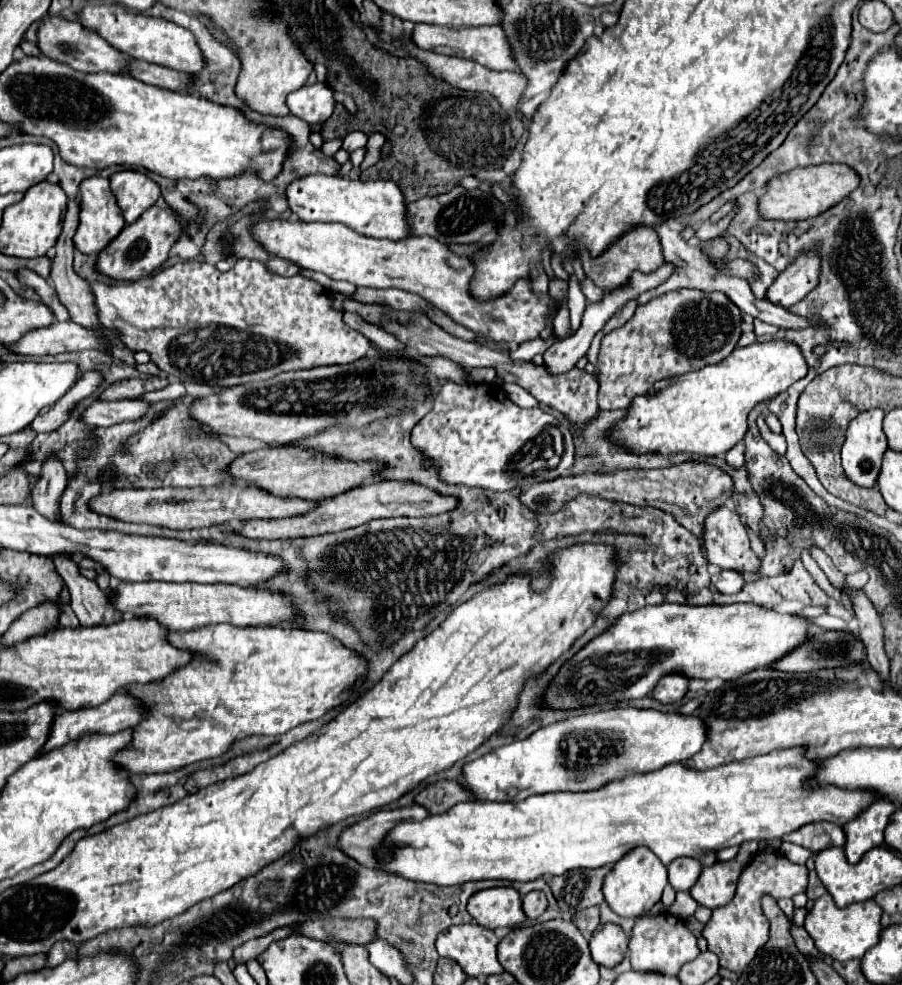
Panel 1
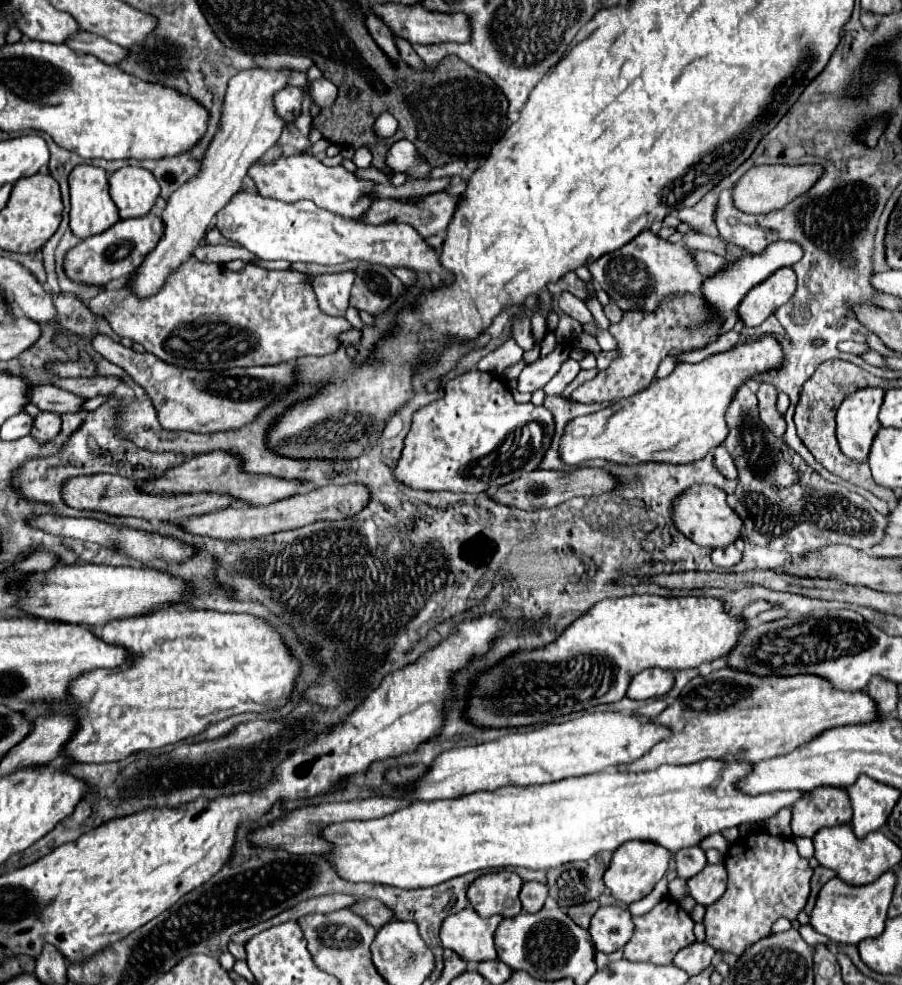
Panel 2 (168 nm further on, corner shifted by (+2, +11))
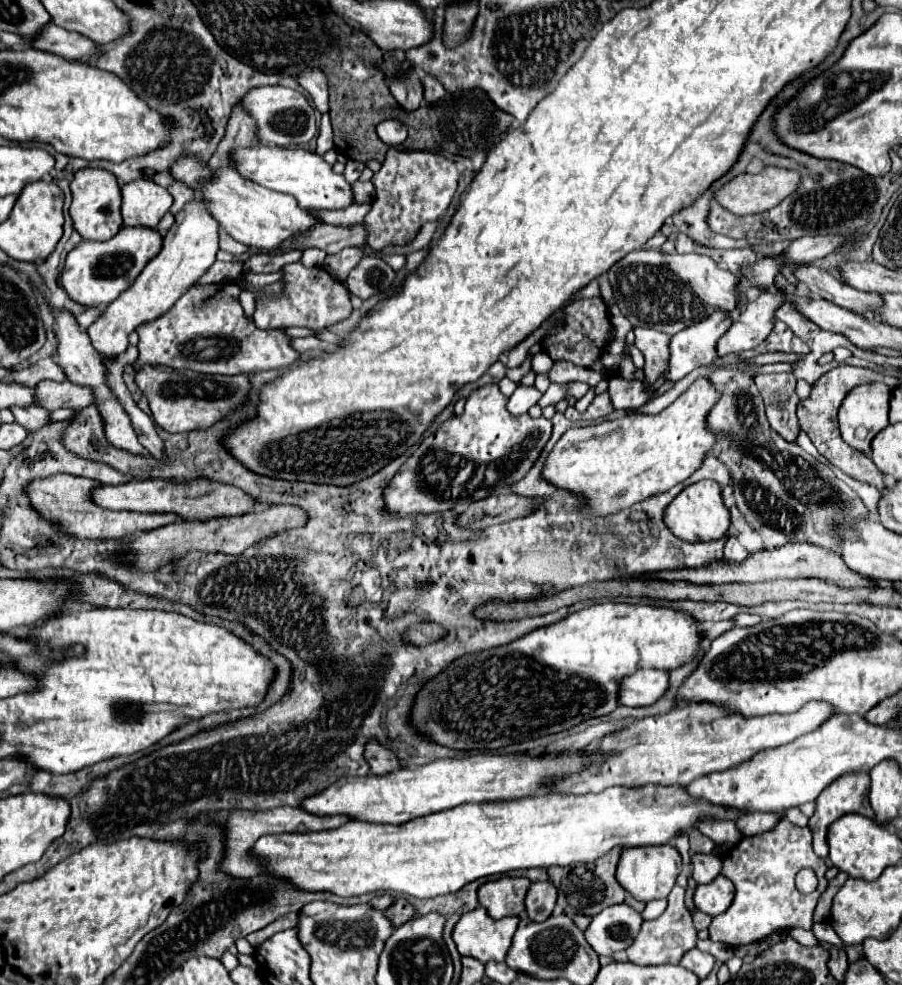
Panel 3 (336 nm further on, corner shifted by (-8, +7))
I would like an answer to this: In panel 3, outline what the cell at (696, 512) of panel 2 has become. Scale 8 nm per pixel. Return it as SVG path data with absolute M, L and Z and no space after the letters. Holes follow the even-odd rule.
M698 481L688 485L668 505L668 517L664 517L664 523L676 537L680 537L686 543L722 539L730 525L730 511L722 503L720 485L716 481Z

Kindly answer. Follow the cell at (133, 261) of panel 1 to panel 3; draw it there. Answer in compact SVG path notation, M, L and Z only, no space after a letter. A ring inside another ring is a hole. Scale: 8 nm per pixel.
M122 227L110 241L106 243L92 243L82 241L76 245L60 271L60 285L68 293L68 297L84 307L98 307L110 305L114 299L124 293L146 263L158 255L162 249L162 235L156 229L142 229L142 227Z

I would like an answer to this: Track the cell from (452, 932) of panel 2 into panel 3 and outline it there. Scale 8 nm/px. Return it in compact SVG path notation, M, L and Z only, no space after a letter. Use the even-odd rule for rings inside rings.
M484 907L464 913L454 927L454 943L464 957L474 957L482 963L504 961L520 917L492 919Z

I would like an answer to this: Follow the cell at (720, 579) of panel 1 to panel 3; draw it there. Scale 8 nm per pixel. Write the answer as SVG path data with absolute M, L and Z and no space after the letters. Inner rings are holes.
M728 537L726 545L724 545L724 559L730 561L744 561L748 557L748 551L738 543L736 537Z

